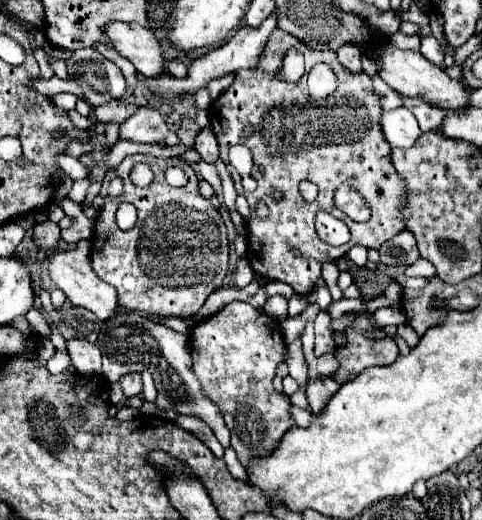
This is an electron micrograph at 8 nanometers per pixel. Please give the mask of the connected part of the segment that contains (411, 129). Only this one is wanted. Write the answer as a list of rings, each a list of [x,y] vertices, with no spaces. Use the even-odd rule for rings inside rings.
[[[400,107],[394,111],[384,111],[382,129],[384,129],[386,141],[392,147],[410,147],[422,135],[416,117],[406,107]]]

